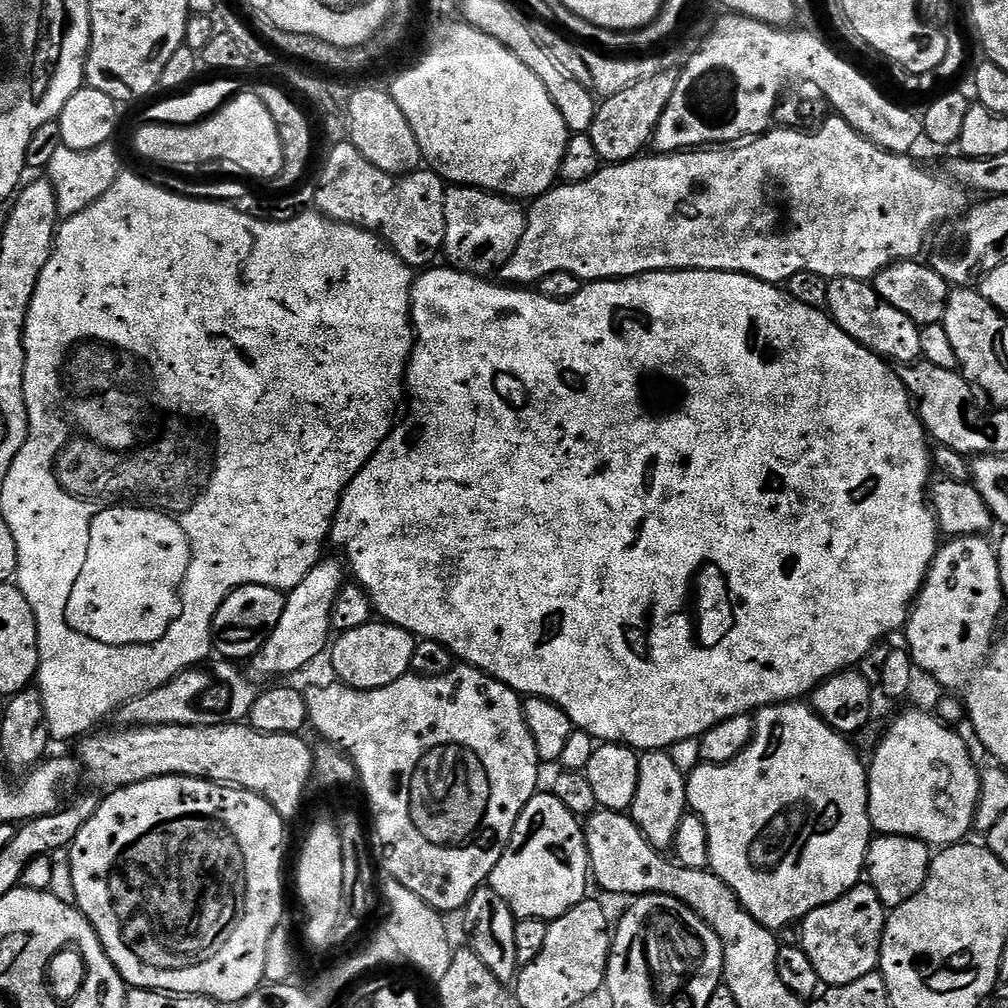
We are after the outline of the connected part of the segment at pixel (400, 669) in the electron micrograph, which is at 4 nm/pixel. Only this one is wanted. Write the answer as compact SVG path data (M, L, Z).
M369 622L349 632L341 632L330 644L332 668L336 671L335 679L350 688L357 688L359 692L369 692L378 690L382 686L390 686L390 682L398 682L398 678L409 675L417 643L417 637L411 636L406 630L383 622Z

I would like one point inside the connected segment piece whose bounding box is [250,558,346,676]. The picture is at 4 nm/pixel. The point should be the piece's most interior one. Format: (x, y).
(301, 636)

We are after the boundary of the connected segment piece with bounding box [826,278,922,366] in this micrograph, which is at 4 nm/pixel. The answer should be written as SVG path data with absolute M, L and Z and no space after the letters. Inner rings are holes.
M854 278L829 279L826 311L842 331L850 334L850 338L854 338L861 346L870 349L876 356L884 357L893 365L915 364L921 359L921 325L902 314L902 310L886 303L871 283Z

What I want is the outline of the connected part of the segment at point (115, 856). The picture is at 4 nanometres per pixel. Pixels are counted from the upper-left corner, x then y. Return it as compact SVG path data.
M163 776L112 790L100 801L98 810L74 838L70 846L76 907L92 923L110 962L132 988L151 988L177 996L209 996L217 1005L239 1005L265 983L266 950L274 930L284 916L284 828L286 822L258 794L227 784L214 784L197 776Z

